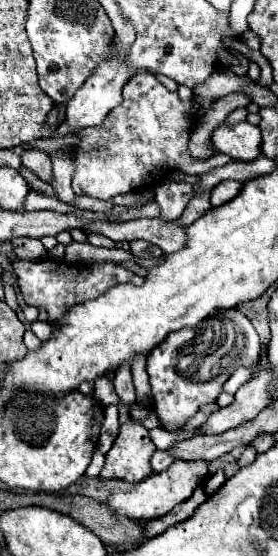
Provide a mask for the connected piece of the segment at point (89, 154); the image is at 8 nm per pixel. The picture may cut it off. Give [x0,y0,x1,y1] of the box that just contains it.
[73,71,232,199]

